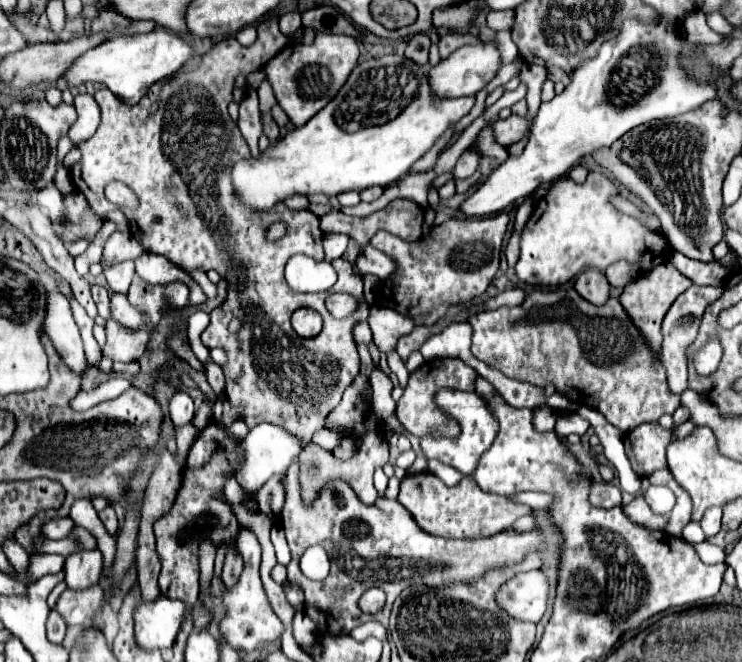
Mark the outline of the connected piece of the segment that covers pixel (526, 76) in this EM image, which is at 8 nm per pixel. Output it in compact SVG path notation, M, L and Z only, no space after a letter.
M524 64L522 70L520 70L520 80L528 88L528 94L526 94L528 110L530 110L528 116L534 118L536 112L538 112L538 106L540 106L540 88L546 80L546 68L536 66L536 64Z

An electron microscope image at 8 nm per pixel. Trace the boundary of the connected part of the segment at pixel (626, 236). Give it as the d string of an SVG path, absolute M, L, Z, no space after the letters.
M590 172L584 184L574 184L568 176L556 180L550 192L536 204L520 240L520 260L516 274L528 284L556 286L574 278L584 268L592 266L606 270L612 262L624 258L646 272L658 262L640 262L646 244L658 242L658 234L644 228L636 218L618 212L610 204L610 196L618 194L616 184L600 172Z

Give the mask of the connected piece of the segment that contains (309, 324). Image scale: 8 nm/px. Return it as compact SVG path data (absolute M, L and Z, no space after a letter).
M300 308L292 314L292 328L302 338L312 338L322 330L322 318L310 308Z

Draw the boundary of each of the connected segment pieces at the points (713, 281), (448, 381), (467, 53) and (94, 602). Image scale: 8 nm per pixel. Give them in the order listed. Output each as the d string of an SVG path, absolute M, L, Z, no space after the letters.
M672 252L672 264L684 274L688 276L694 284L702 284L702 286L722 286L726 272L724 268L720 268L716 262L704 264L698 260L690 260L684 254Z
M436 358L436 360L428 360L424 362L416 372L410 374L404 396L398 400L396 406L396 416L400 420L400 424L414 436L424 436L426 432L434 432L434 434L450 434L456 436L458 434L458 426L446 418L442 418L442 414L438 414L438 408L434 406L434 394L438 388L452 388L452 390L474 390L474 370L470 366L466 366L462 360L456 358Z
M484 40L478 44L468 44L452 52L446 60L440 60L438 66L430 68L430 86L436 94L436 98L448 98L448 96L474 96L478 90L482 90L500 70L502 56L498 50L496 40Z
M90 586L86 590L64 590L54 606L62 614L66 626L86 626L94 616L94 610L102 606L100 586Z

